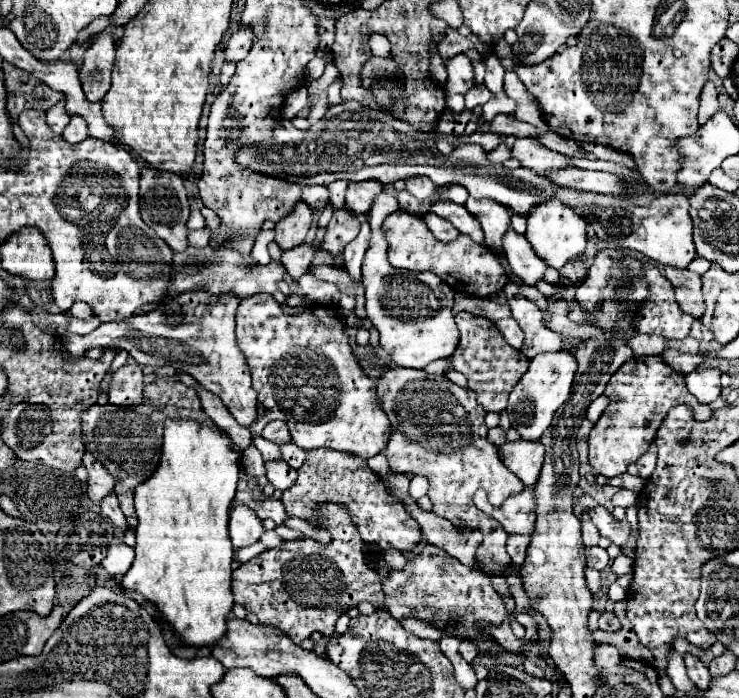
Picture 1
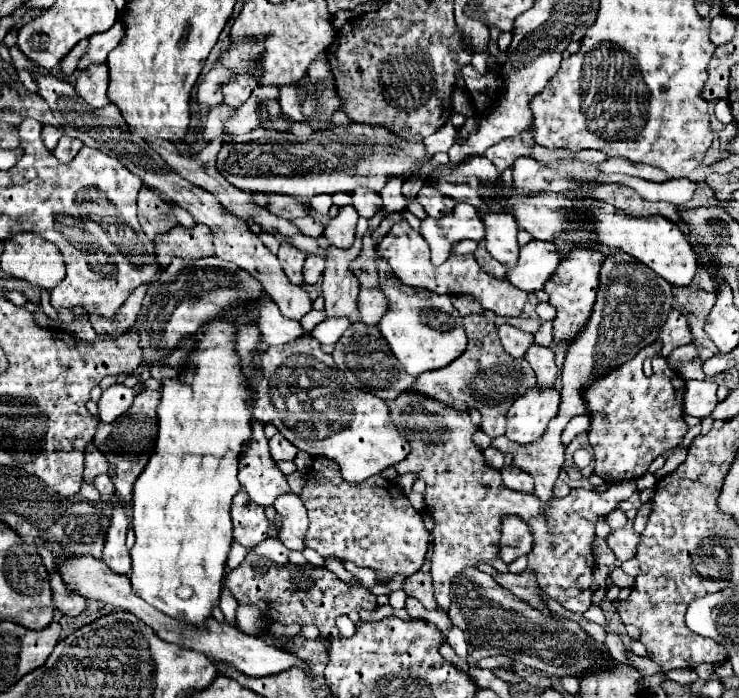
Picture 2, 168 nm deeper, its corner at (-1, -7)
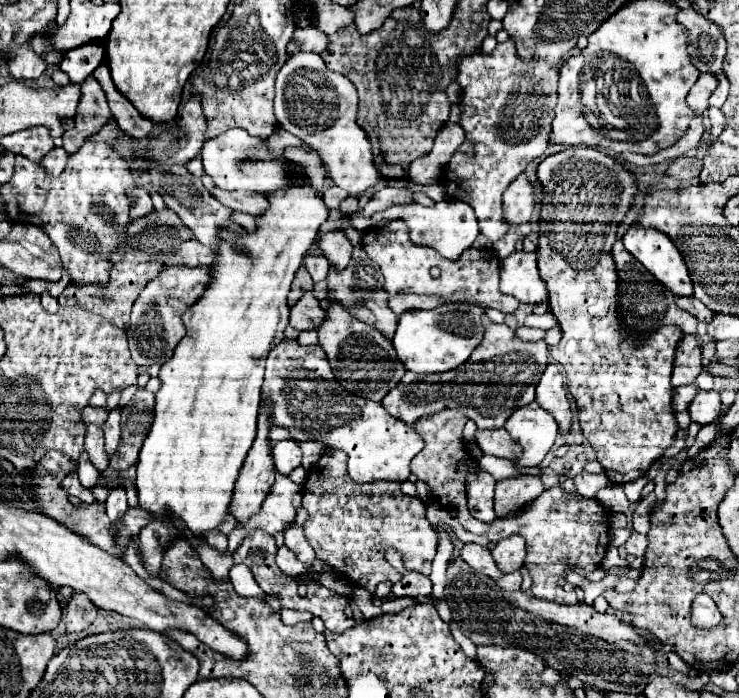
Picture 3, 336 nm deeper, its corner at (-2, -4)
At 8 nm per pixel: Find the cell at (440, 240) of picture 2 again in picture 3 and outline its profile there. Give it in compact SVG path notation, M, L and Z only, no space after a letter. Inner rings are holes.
M444 199L440 203L436 203L434 207L424 207L424 205L392 205L386 211L380 211L372 217L374 225L384 225L390 221L404 221L408 225L408 233L410 233L410 241L414 245L428 245L432 249L436 249L442 257L446 259L458 259L468 247L472 247L478 231L478 221L474 217L474 211L470 209L468 203L462 201L454 201L454 199Z

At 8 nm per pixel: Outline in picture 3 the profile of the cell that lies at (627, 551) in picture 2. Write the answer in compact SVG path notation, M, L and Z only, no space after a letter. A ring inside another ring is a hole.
M632 533L630 539L626 541L626 551L636 557L644 557L646 547L648 547L648 537L640 535L640 533Z

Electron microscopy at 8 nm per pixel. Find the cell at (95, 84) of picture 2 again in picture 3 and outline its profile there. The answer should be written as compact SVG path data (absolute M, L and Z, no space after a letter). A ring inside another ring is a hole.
M94 77L86 79L82 83L82 101L78 107L74 129L70 129L62 135L64 151L68 155L76 153L80 149L80 145L88 137L96 135L110 119L112 119L112 113L110 113L110 107L108 107L108 101L106 101L106 95L104 95L100 83Z

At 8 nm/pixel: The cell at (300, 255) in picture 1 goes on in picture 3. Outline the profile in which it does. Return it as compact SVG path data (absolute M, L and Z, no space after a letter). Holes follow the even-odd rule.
M306 255L304 257L304 267L308 269L308 273L314 279L314 283L324 281L328 271L330 271L330 267L326 265L326 259L322 255Z

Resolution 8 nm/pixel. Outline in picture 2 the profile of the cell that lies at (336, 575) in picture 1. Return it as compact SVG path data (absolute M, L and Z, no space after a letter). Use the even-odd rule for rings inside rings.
M253 552L247 554L245 562L227 572L225 576L225 588L233 594L233 598L241 604L241 606L255 606L263 618L269 618L267 622L279 622L279 624L313 624L319 628L321 638L323 640L333 640L339 636L339 630L335 626L335 618L341 614L349 614L351 610L375 610L377 608L377 596L357 584L347 584L343 580L339 580L333 572L329 572L327 568L317 568L311 564L303 564L303 566L295 566L295 564L275 564L269 562L265 558L253 556ZM247 566L253 568L273 568L273 572L243 572Z

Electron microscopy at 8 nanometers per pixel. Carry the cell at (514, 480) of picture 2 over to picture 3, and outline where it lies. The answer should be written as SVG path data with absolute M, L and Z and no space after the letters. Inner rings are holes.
M532 475L498 481L494 495L494 511L498 517L512 517L526 509L534 499L538 499L544 489L546 487L540 477Z

